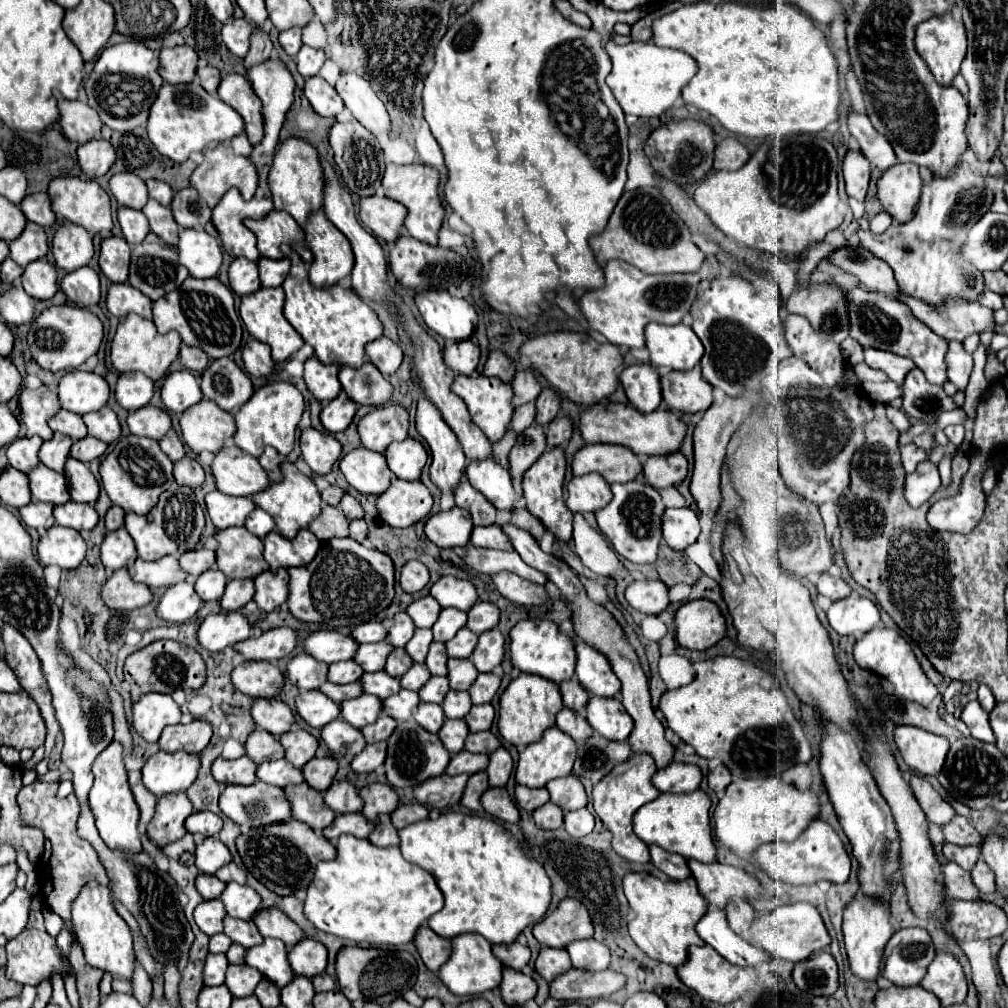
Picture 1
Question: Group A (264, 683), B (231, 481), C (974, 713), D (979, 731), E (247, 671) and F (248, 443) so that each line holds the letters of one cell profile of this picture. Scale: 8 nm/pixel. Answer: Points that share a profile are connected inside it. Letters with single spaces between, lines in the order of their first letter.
A E
B
C D
F

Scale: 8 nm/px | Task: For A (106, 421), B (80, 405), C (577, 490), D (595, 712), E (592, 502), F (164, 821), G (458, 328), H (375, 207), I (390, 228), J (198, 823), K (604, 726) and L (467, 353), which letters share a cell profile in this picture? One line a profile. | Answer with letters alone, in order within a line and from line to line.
A
B
C E
D K
F
G
H I
J
L

